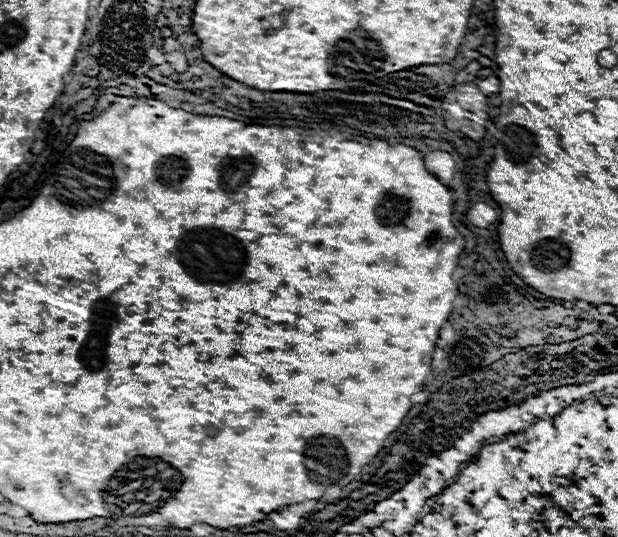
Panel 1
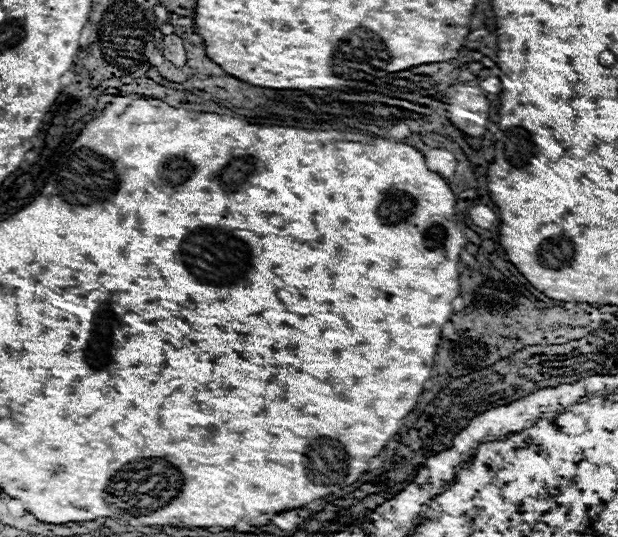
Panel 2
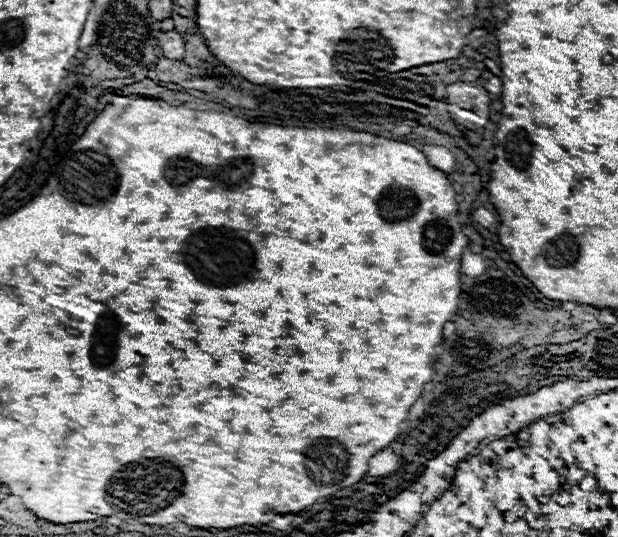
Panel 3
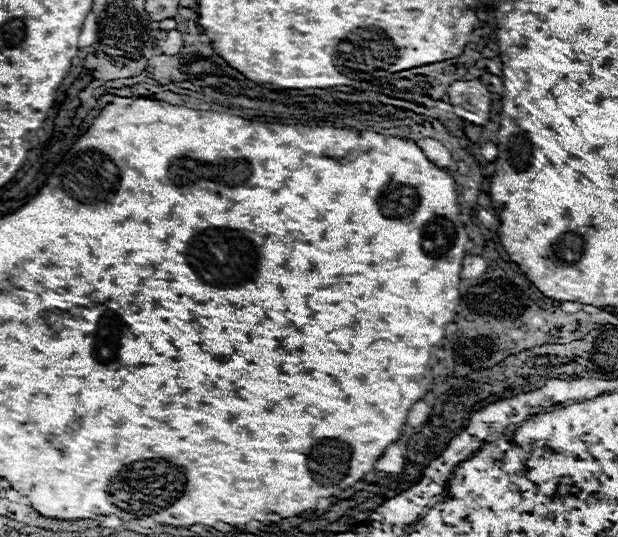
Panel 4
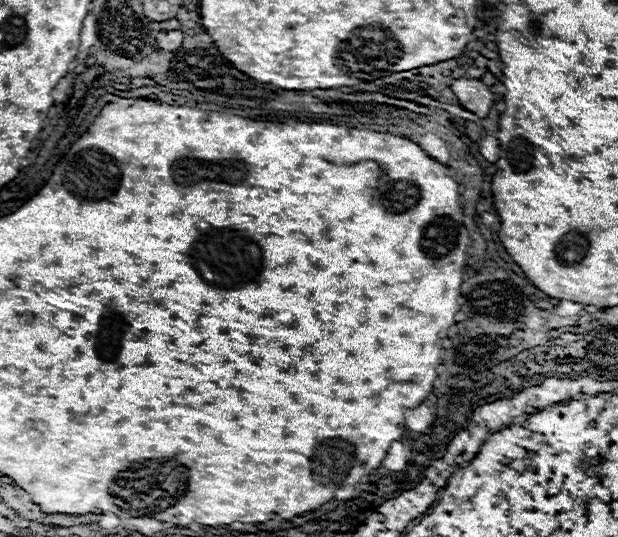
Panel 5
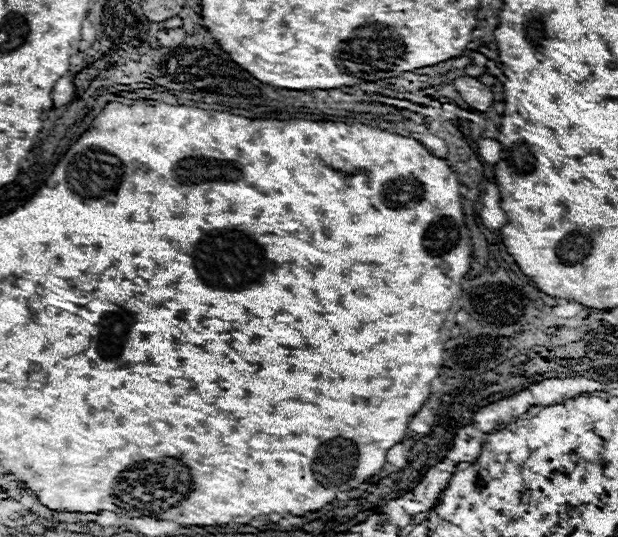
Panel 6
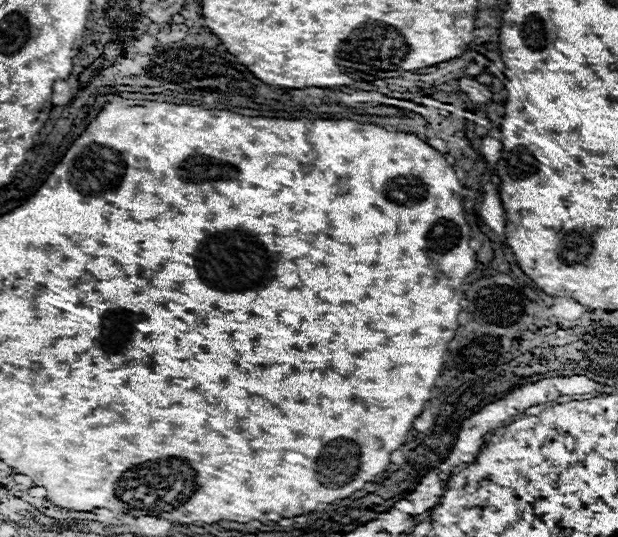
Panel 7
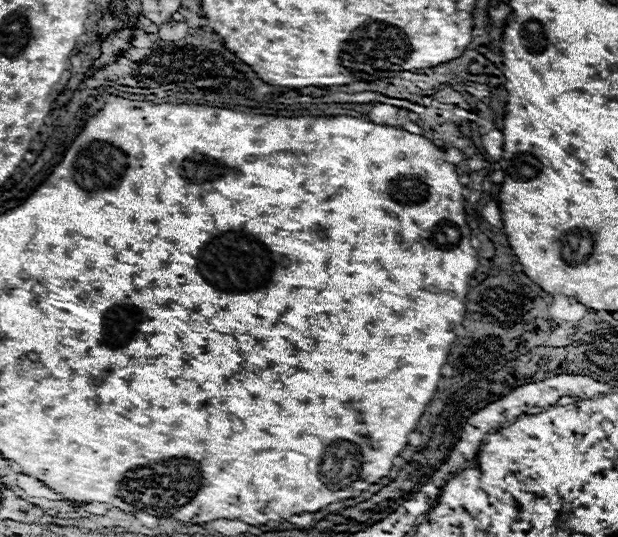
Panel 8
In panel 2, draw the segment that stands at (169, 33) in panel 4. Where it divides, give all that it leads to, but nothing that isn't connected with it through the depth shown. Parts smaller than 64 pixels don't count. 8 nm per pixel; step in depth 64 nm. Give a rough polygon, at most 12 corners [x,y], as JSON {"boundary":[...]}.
{"boundary":[[176,34],[164,36],[162,52],[174,66],[186,64],[186,50]]}

